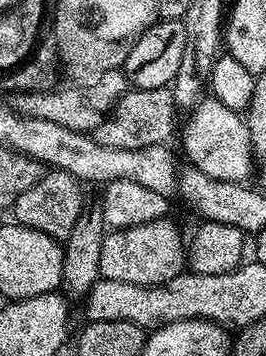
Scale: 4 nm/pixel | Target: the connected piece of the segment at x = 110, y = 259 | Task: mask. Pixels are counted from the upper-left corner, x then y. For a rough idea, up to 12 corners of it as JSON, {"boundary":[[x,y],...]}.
{"boundary":[[161,219],[108,231],[100,276],[161,285],[186,237]]}

